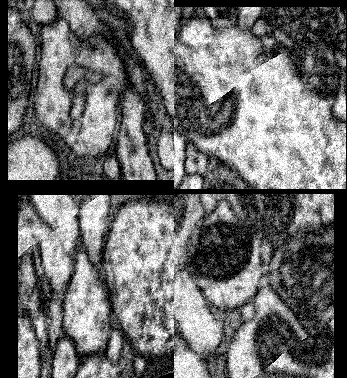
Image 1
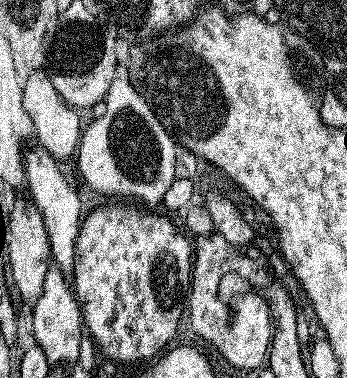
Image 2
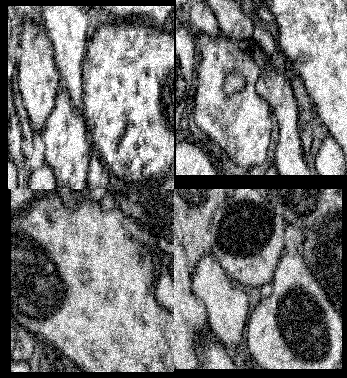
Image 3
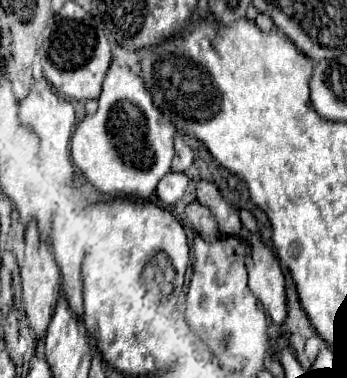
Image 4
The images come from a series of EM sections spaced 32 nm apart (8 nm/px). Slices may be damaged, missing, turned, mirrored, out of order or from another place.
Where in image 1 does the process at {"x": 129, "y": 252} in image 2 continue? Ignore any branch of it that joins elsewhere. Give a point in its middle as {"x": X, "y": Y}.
{"x": 161, "y": 265}

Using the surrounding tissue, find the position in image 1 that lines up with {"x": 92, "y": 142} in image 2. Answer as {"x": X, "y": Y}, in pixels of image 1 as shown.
{"x": 239, "y": 346}

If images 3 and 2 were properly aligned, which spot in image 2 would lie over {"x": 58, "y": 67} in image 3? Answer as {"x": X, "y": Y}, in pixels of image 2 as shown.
{"x": 50, "y": 250}

